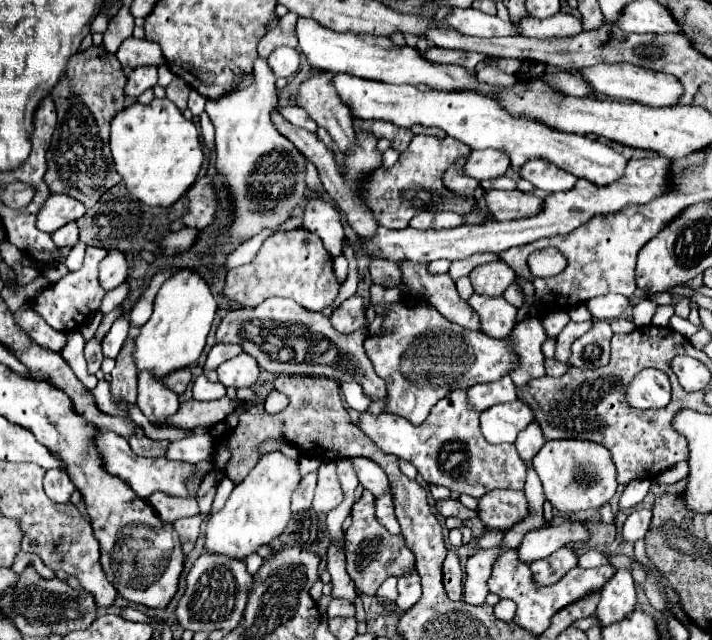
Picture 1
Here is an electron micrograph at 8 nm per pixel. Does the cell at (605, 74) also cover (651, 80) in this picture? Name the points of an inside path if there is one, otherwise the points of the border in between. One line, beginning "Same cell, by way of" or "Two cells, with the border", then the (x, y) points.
Same cell, by way of (628, 78)

